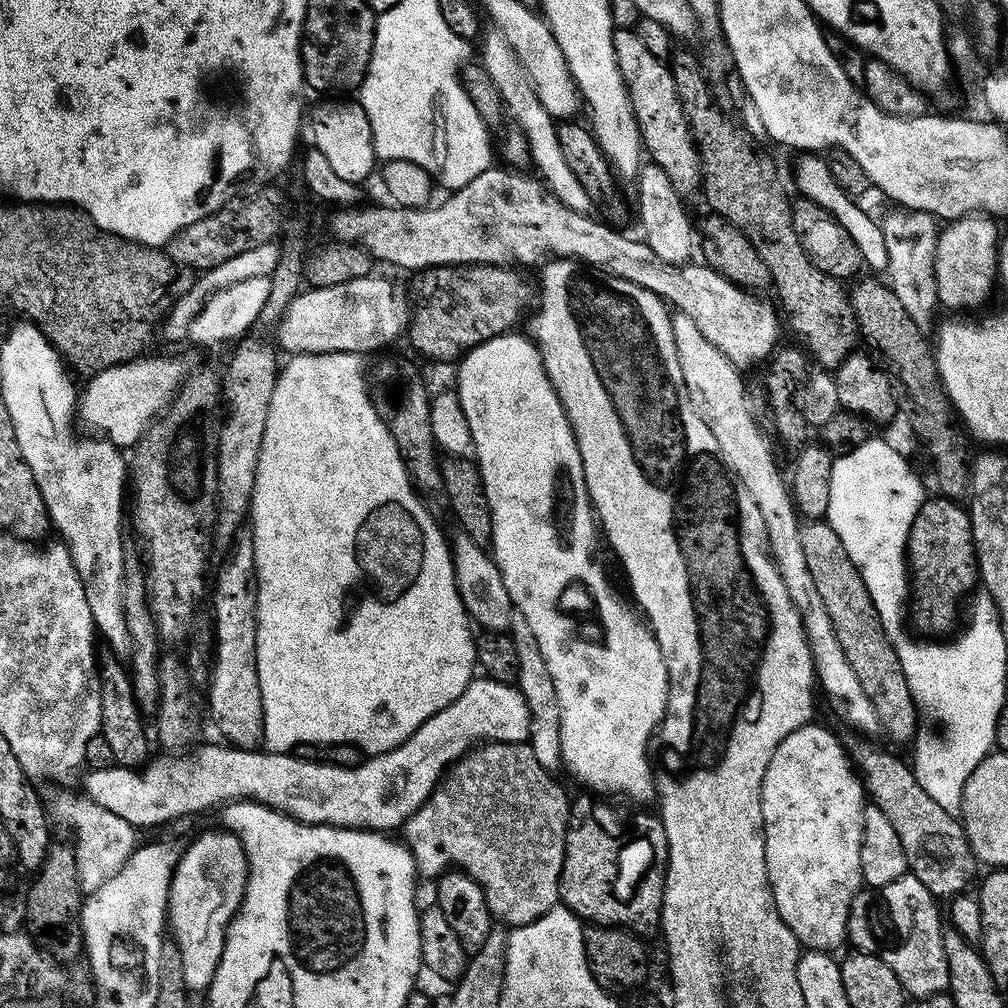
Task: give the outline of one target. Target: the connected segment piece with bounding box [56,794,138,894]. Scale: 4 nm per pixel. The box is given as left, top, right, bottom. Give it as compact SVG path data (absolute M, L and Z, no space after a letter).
M87 795L64 796L56 804L56 816L72 831L76 849L76 865L80 888L86 894L98 890L104 882L110 882L118 870L131 858L138 847L137 829L126 818L110 814L101 804L95 804Z

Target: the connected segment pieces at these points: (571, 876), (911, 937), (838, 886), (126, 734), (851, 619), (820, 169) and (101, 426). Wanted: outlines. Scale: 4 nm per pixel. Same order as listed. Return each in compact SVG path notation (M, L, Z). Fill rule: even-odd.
M580 794L568 809L568 829L564 843L564 861L560 875L560 900L581 921L592 924L623 926L633 933L645 934L660 923L660 907L664 901L664 871L668 868L666 830L659 815L627 812L607 804L596 794Z
M905 874L902 878L894 878L894 882L890 882L882 889L882 896L888 899L888 912L892 915L892 920L896 923L901 936L900 945L890 949L888 953L883 953L882 959L888 963L890 970L894 970L898 982L902 982L904 991L909 997L939 996L947 993L950 970L946 962L946 950L942 946L945 925L940 924L940 908L936 905L939 904L937 897L932 896L930 890L922 886L922 882L918 882L915 874Z
M813 722L804 728L799 728L780 743L778 750L774 750L774 758L770 758L770 766L766 766L766 778L762 782L762 818L764 819L764 845L766 846L766 870L768 881L772 887L772 897L776 903L778 914L782 922L786 922L789 930L796 935L801 945L809 949L831 953L834 949L845 943L848 935L848 911L852 899L861 891L860 878L860 851L862 850L862 830L864 829L864 810L866 807L866 793L861 777L858 775L849 753L840 745L840 740L832 732L819 728L819 723Z
M104 650L99 653L98 667L100 670L100 731L99 736L106 738L107 744L110 746L110 750L114 753L116 764L122 768L134 768L141 769L150 759L150 753L148 753L148 736L150 740L150 732L144 729L144 716L140 703L136 700L134 694L134 686L132 685L132 677L129 671L122 665L121 657L117 656L115 652L111 650Z
M809 519L801 523L800 538L803 555L806 557L806 568L810 570L815 581L815 589L822 598L823 605L833 623L834 634L845 652L846 661L853 667L859 685L870 698L874 710L880 719L883 735L898 743L906 745L913 739L918 729L918 711L915 700L911 697L903 674L902 664L895 654L882 622L879 621L878 611L871 601L866 583L858 572L858 567L850 560L842 539L834 532L830 524L823 519Z
M805 153L801 155L796 166L796 184L798 192L805 198L820 205L827 213L843 226L844 230L854 239L855 245L861 251L865 265L872 268L876 274L882 274L887 271L889 266L889 255L886 254L886 241L881 223L875 220L857 204L853 197L848 196L841 187L834 182L833 175L830 174L827 161L818 154Z
M153 354L143 356L143 357L137 357L134 360L129 360L126 363L119 364L118 366L114 367L108 367L104 371L100 371L99 374L97 374L94 377L91 377L85 384L87 384L85 390L83 387L83 390L81 391L79 400L78 400L78 416L79 419L82 418L83 422L88 424L92 429L98 431L95 433L104 435L109 441L111 441L112 444L116 445L116 447L119 448L131 448L133 445L137 443L137 441L140 440L141 434L145 432L148 424L152 422L164 410L164 408L167 407L167 404L169 401L173 399L173 397L176 395L177 389L180 387L180 385L184 382L185 378L188 374L188 369L186 370L186 366L184 363L179 362L178 359L172 358L169 359L166 356L152 356Z

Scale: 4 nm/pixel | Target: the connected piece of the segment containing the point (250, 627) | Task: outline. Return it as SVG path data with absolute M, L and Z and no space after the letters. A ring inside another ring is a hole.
M251 535L235 537L236 545L228 556L228 561L216 576L216 593L212 596L212 620L216 623L216 644L214 640L214 663L210 668L207 685L206 708L212 711L212 720L229 745L237 748L255 749L264 739L264 711L262 710L262 690L258 684L256 669L256 559Z

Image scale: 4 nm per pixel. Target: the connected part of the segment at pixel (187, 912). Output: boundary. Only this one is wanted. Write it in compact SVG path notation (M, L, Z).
M219 830L220 832L204 832L188 849L180 852L180 860L176 863L176 868L172 872L172 885L168 891L168 910L166 913L167 923L170 925L171 939L178 946L178 950L182 954L182 970L184 971L184 983L189 989L200 990L207 989L214 978L214 970L218 970L218 962L222 958L222 950L224 949L224 939L228 933L228 924L235 918L237 910L240 909L240 903L244 901L244 891L246 890L246 882L248 881L248 856L244 853L242 842L234 833L227 830Z

